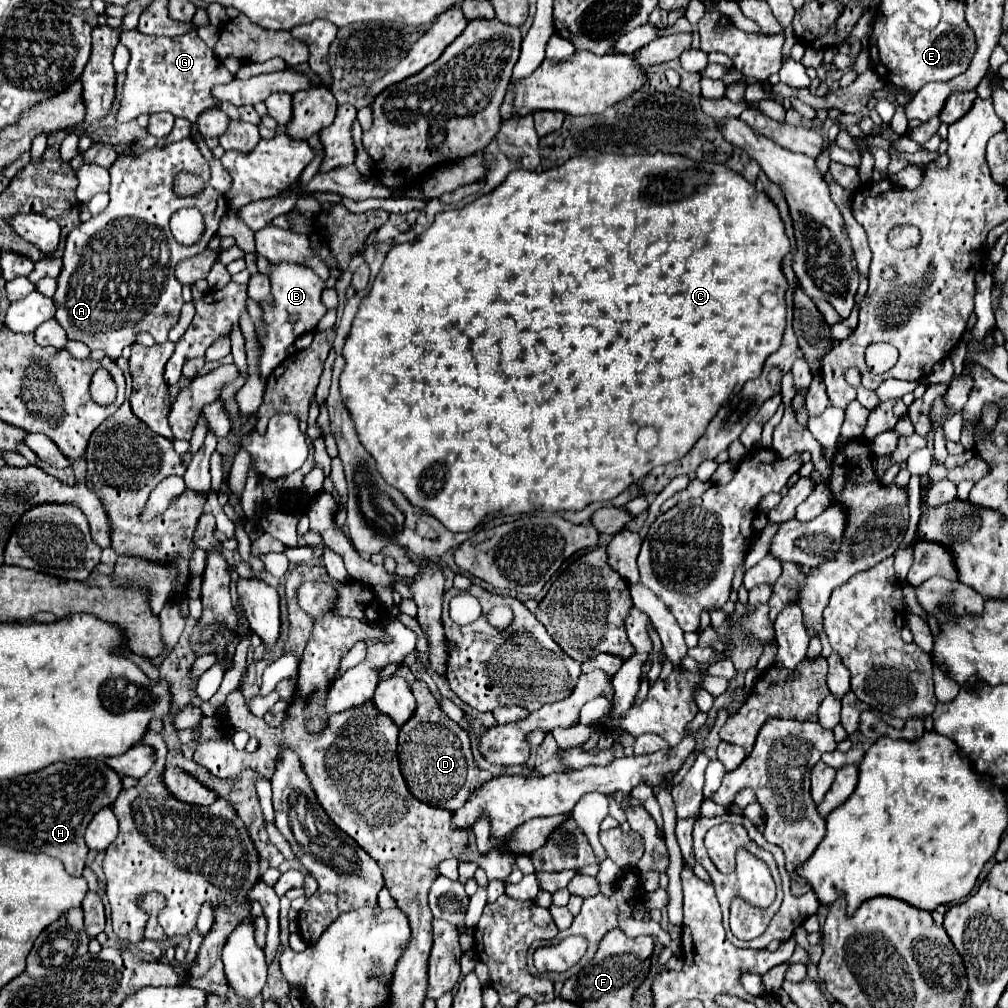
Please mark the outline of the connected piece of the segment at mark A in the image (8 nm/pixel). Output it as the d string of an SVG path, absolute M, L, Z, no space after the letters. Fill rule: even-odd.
M186 138L164 146L162 150L152 148L144 152L140 158L118 158L116 164L110 168L110 204L104 212L98 216L92 216L88 222L76 226L68 238L66 248L62 256L62 272L58 276L58 288L54 294L56 304L56 320L66 330L68 340L80 340L90 350L104 350L108 358L116 360L122 352L122 348L132 346L136 342L136 336L140 332L148 332L156 344L162 344L168 340L168 330L178 322L180 308L184 304L182 300L182 284L174 276L174 268L180 260L192 258L208 248L210 240L214 238L218 230L220 218L226 214L226 200L224 196L214 190L210 182L210 166L208 160L200 154L194 140ZM180 170L196 172L206 182L206 190L200 196L192 198L180 198L172 192L172 180ZM184 206L204 208L204 220L206 220L206 236L194 246L182 246L174 240L168 220L170 216Z

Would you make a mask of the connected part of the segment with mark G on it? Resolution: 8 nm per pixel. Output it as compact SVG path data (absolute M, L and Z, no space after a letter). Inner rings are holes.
M196 28L174 38L146 36L138 30L124 30L120 34L120 42L130 50L130 64L126 70L120 108L116 112L118 124L130 122L140 114L170 112L174 116L188 118L192 122L192 130L196 132L196 118L200 112L218 104L210 96L210 90L215 85L234 80L222 62L218 62L216 54L198 38Z

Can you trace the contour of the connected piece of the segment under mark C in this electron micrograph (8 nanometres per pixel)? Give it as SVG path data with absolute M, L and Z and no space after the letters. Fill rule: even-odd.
M602 152L602 156L596 156L596 158L578 156L574 160L568 160L566 164L560 164L560 166L554 166L554 168L542 170L542 172L514 170L494 192L476 198L474 202L466 204L460 210L450 210L450 212L438 214L434 224L422 236L414 242L396 244L388 250L382 270L378 272L368 296L360 302L358 312L356 312L354 322L352 322L352 330L350 330L346 344L342 348L342 356L346 360L346 366L340 374L340 396L342 396L346 410L352 416L358 440L362 442L366 452L376 460L376 468L378 468L380 476L384 478L384 482L398 488L412 506L422 508L430 516L438 518L450 532L472 532L478 524L484 524L484 522L498 518L498 516L528 514L534 510L544 510L544 512L582 510L590 502L596 502L596 500L612 500L614 496L624 492L628 486L632 486L634 482L644 478L652 468L656 468L660 464L668 464L672 460L680 460L692 448L692 444L698 440L698 436L702 436L702 432L706 432L706 424L716 416L718 408L726 400L729 400L730 396L740 392L748 380L754 380L760 376L764 360L772 352L776 352L780 342L782 342L782 332L786 326L784 292L786 292L788 284L786 284L786 278L780 270L780 262L790 250L790 240L784 234L784 224L782 224L778 210L772 204L772 200L764 192L756 192L754 184L750 184L742 176L722 168L720 164L712 164L712 162L696 164L696 162L686 160L682 156L666 156L662 152L650 154L650 156L618 156L618 154ZM642 426L654 426L660 432L660 442L652 450L642 450L636 444L636 432Z

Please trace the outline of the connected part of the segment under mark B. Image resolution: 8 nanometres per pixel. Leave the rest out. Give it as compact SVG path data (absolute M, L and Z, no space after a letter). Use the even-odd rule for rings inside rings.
M278 262L270 266L270 286L272 286L272 302L262 302L262 320L266 324L266 332L258 338L260 346L260 360L258 360L258 376L268 378L270 372L288 356L288 346L306 332L314 332L318 322L324 318L328 308L322 304L320 294L326 288L324 280L314 274L308 266L296 262Z

